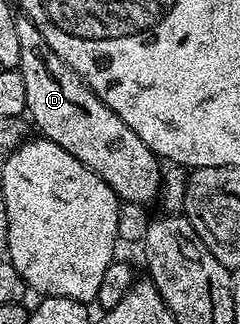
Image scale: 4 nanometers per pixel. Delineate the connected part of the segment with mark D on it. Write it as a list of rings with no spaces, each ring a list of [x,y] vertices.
[[[19,17],[16,30],[20,41],[17,70],[22,72],[24,94],[28,97],[26,115],[33,126],[34,123],[38,126],[37,134],[60,145],[60,149],[68,149],[76,161],[99,175],[117,193],[119,200],[152,202],[162,187],[163,164],[158,156],[150,152],[148,145],[144,145],[144,141],[140,141],[140,137],[136,137],[136,133],[132,133],[132,129],[128,129],[100,97],[96,97],[96,93],[92,93],[80,73],[52,53],[52,45],[44,41],[44,33],[36,29],[31,19]]]

